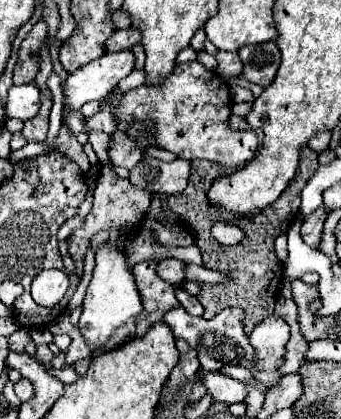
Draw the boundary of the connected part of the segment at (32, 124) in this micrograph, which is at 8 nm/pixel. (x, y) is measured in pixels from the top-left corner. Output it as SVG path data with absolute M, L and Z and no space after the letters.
M41 93L41 109L37 113L37 117L25 121L23 127L23 137L27 141L43 141L47 135L47 119L49 119L49 111L51 111L51 93Z

